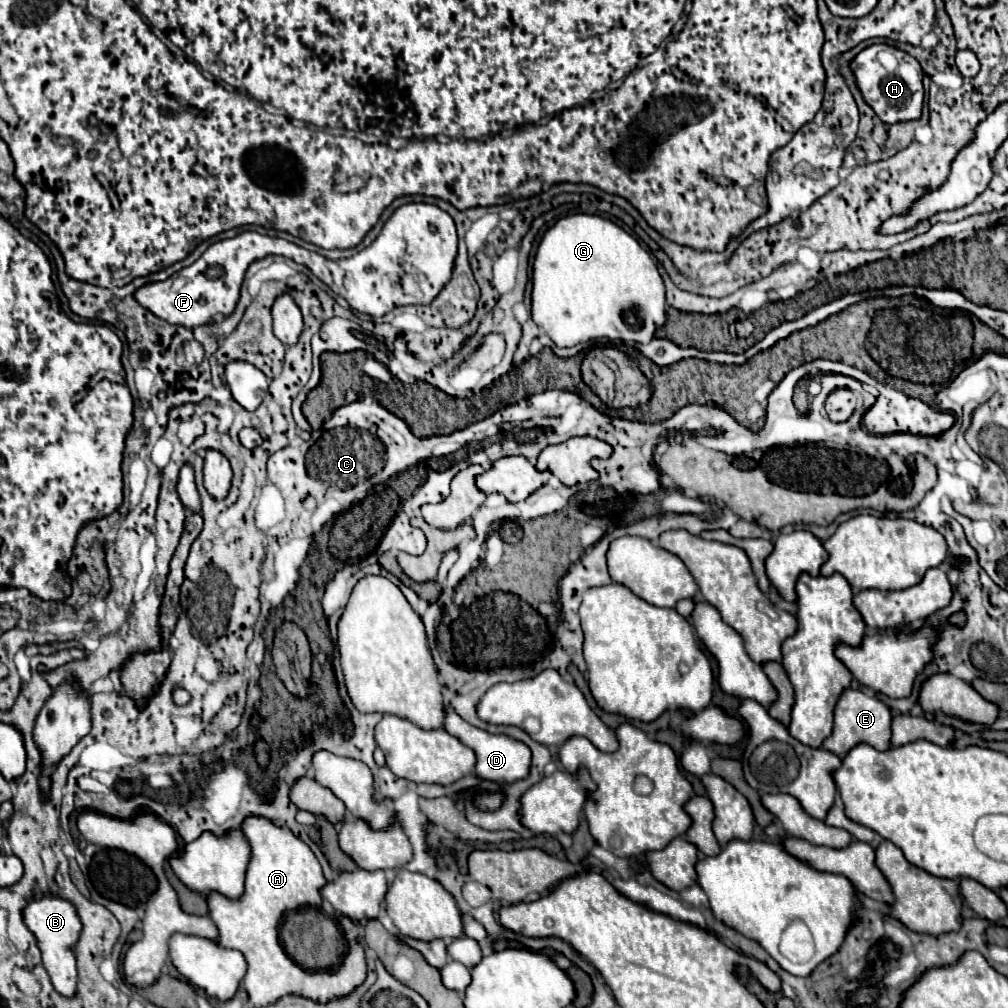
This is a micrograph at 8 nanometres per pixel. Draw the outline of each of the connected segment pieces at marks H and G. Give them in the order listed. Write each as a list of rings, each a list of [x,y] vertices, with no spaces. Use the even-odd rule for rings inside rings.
[[[872,45],[864,49],[850,63],[850,67],[856,75],[856,83],[866,103],[876,111],[876,115],[884,123],[904,123],[904,121],[914,121],[922,117],[922,77],[924,73],[922,73],[920,63],[912,55],[900,51],[898,47]],[[882,51],[886,51],[886,67],[878,59]]]
[[[568,215],[562,217],[560,221],[556,221],[556,225],[552,229],[546,231],[546,235],[542,237],[538,251],[536,251],[536,259],[534,259],[534,289],[532,289],[532,319],[536,321],[536,325],[540,329],[546,331],[546,335],[558,345],[558,347],[574,347],[578,343],[586,343],[590,339],[622,339],[622,341],[636,341],[636,343],[648,343],[654,339],[654,333],[658,327],[662,327],[666,323],[666,299],[664,299],[664,283],[662,277],[658,273],[656,263],[652,261],[652,257],[640,247],[640,243],[628,235],[624,229],[620,229],[618,225],[614,225],[608,219],[596,217],[596,215]]]

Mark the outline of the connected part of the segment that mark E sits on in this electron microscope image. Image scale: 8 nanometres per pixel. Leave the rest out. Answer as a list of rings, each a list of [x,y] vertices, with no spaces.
[[[846,689],[834,707],[834,729],[832,735],[822,743],[822,749],[832,751],[840,759],[858,743],[868,743],[878,751],[886,751],[890,747],[890,709],[876,697],[868,697],[862,691]]]

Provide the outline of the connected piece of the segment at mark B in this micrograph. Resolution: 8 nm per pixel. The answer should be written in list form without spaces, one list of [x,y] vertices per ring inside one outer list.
[[[48,895],[44,899],[28,903],[28,907],[24,909],[24,921],[38,939],[38,945],[44,957],[44,967],[52,979],[54,989],[64,997],[74,997],[76,995],[76,957],[72,953],[72,947],[78,941],[78,935],[82,929],[82,923],[78,919],[74,905],[70,901]]]

